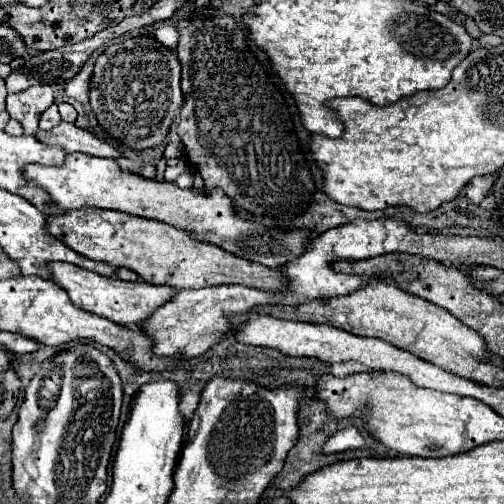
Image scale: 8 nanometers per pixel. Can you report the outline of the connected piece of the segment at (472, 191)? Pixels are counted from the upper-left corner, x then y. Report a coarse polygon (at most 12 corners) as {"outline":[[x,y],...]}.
{"outline":[[496,175],[474,177],[466,185],[470,203],[480,205]]}

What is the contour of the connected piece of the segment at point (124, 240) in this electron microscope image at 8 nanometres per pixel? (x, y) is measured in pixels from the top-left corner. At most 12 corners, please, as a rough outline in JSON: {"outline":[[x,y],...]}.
{"outline":[[80,207],[46,215],[76,253],[146,283],[284,287],[276,269],[168,223]]}

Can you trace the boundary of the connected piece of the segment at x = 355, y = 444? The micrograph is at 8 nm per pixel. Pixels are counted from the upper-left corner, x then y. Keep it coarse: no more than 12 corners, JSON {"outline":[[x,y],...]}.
{"outline":[[356,425],[328,437],[324,455],[362,449],[366,445]]}

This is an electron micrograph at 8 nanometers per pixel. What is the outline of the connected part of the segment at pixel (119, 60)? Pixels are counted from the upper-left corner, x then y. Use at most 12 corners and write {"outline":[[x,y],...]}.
{"outline":[[152,35],[96,59],[90,107],[132,151],[164,143],[180,61]]}

